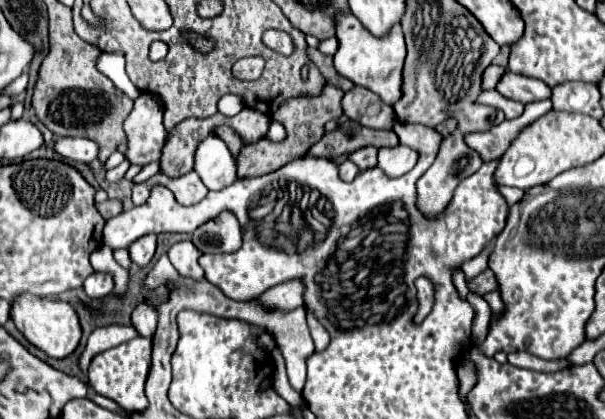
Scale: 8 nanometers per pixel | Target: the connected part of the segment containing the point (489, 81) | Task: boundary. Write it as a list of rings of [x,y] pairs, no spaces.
[[[491,64],[491,66],[483,72],[483,90],[491,90],[491,88],[495,88],[497,82],[499,82],[499,78],[503,76],[503,72],[505,72],[505,68]]]

